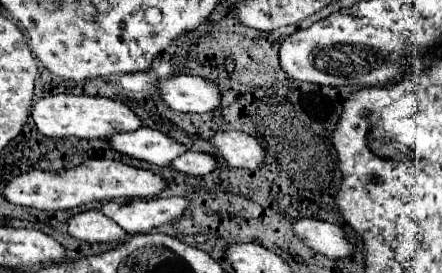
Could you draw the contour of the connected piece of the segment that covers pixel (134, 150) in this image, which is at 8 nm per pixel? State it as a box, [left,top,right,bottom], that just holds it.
[108,127,188,165]

